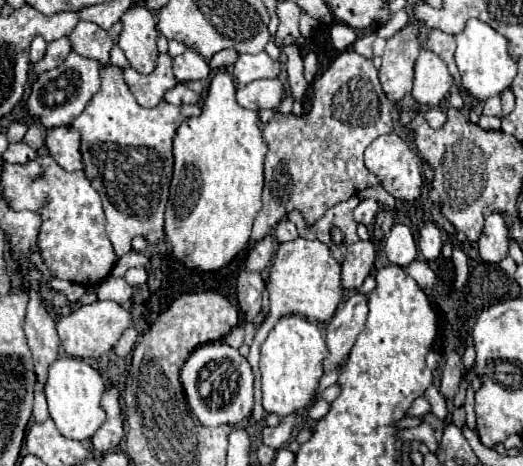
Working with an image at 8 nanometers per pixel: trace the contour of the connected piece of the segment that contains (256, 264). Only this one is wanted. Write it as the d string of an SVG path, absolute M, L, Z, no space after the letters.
M266 235L262 241L256 243L256 247L252 249L252 253L248 255L246 259L246 271L264 271L266 265L270 263L272 259L272 253L274 253L274 237L272 235Z

